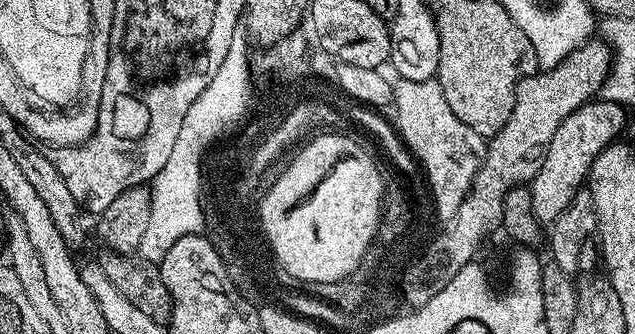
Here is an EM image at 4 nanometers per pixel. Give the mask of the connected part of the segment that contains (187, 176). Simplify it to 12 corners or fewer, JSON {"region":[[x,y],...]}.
{"region":[[247,37],[184,114],[150,184],[139,257],[198,228],[198,158],[246,108]]}

